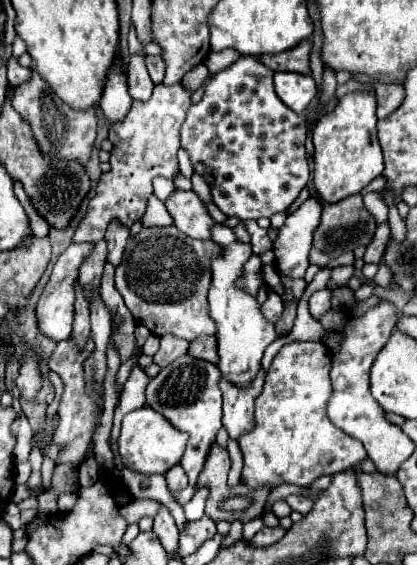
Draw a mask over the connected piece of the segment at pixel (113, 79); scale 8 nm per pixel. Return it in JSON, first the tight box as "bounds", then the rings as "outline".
{"bounds":[99,55,133,123],"outline":[[[117,55],[117,59],[113,61],[113,65],[107,73],[107,81],[105,81],[105,89],[103,89],[99,105],[105,113],[105,117],[111,123],[115,123],[115,121],[125,119],[125,115],[131,107],[131,101],[133,99],[129,97],[129,91],[127,91],[127,75],[123,71],[123,61]]]}

